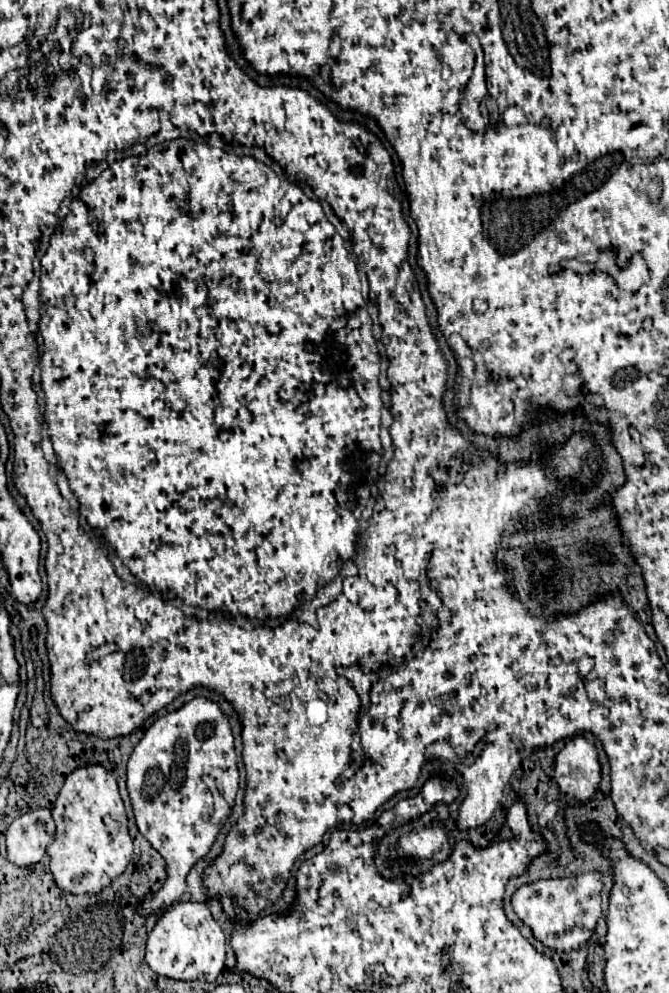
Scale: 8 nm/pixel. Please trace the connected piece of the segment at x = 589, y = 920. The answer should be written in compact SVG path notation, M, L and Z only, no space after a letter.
M591 871L567 879L541 879L523 885L513 895L513 909L519 919L531 927L533 935L555 951L571 951L589 941L597 919L601 917L601 871Z

